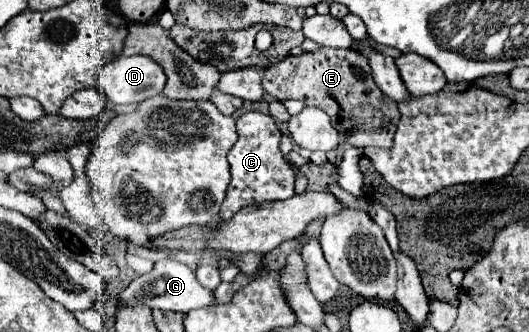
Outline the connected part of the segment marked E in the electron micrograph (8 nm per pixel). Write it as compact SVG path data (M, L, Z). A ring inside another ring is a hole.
M319 48L315 52L303 52L299 56L287 56L263 70L261 78L263 88L277 100L301 100L305 106L315 106L321 108L323 112L329 114L331 124L335 130L341 134L341 138L357 148L383 148L389 150L393 146L393 136L395 128L399 124L399 110L397 102L391 102L379 86L375 86L371 78L371 68L367 64L367 58L361 56L353 48ZM355 104L371 104L385 114L385 132L383 134L369 134L361 136L361 132L355 132L349 124L349 112L355 108Z

